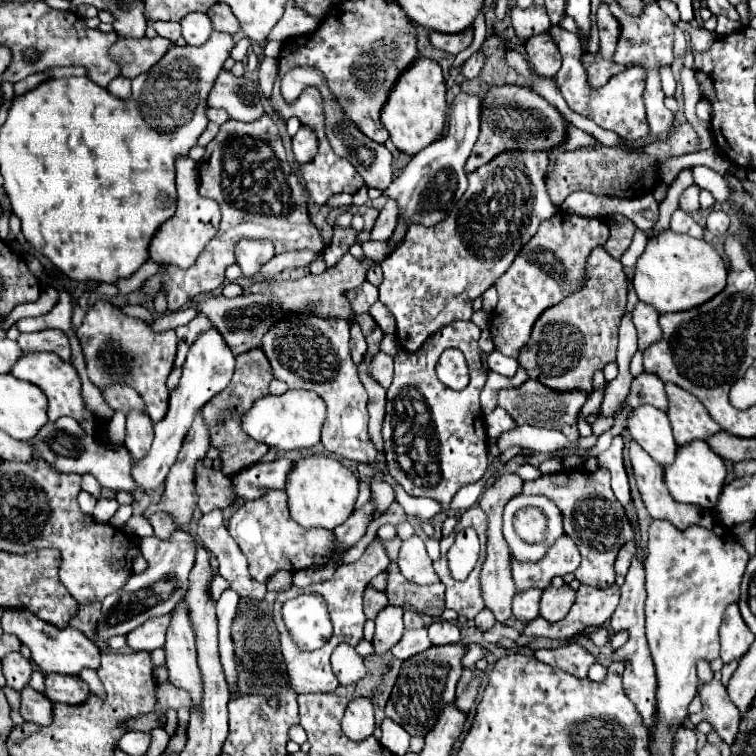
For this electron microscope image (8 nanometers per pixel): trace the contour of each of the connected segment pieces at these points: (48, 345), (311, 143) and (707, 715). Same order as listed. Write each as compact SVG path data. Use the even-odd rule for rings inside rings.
M44 329L36 333L22 333L18 337L18 345L22 351L52 351L60 359L70 361L70 341L68 335L60 329Z
M300 125L298 133L292 137L292 149L298 163L312 161L318 151L318 139L316 139L314 129L308 125Z
M716 679L708 683L698 683L698 697L702 701L702 713L690 715L692 725L700 721L708 721L718 731L718 735L728 745L732 745L738 733L740 717L738 717L738 709L734 709L732 701L728 699L726 687Z

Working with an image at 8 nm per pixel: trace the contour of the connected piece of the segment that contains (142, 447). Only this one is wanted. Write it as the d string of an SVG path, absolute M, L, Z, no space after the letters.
M128 413L126 415L126 441L124 441L124 445L130 449L134 460L139 461L148 453L153 439L152 421L146 413Z

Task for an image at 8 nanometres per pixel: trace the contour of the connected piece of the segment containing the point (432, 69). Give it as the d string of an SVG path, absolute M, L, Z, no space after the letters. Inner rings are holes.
M416 57L392 85L382 105L380 121L388 129L392 143L408 155L418 153L438 139L446 123L446 81L440 65L428 57Z

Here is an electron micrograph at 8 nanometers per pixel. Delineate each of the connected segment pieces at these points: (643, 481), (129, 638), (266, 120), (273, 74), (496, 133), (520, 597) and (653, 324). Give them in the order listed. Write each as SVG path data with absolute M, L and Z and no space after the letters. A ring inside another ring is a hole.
M630 441L628 453L630 453L630 463L632 463L636 485L640 489L642 501L644 501L648 513L652 515L652 519L666 519L666 521L670 521L678 529L688 529L690 525L700 525L700 527L714 527L716 525L716 517L714 517L712 511L702 509L700 505L678 503L678 501L674 501L670 497L670 493L666 493L666 485L662 485L662 465L658 465L636 441Z
M152 617L144 621L140 627L136 627L132 633L126 635L126 643L132 651L154 651L164 645L166 629L168 629L170 617Z
M262 115L252 123L236 119L222 123L218 135L206 145L206 153L198 163L198 173L198 191L202 197L218 201L222 221L216 237L200 253L194 267L184 271L166 265L162 283L168 291L170 311L182 309L198 293L216 291L224 285L224 271L234 263L234 245L240 239L268 239L274 243L276 255L296 249L324 249L322 237L306 211L308 193L292 173L278 127L268 115Z
M264 57L260 67L258 67L258 83L262 87L262 93L266 97L272 95L272 85L278 77L278 59L272 59L272 57Z
M520 85L492 87L484 97L480 137L478 137L464 169L466 169L466 173L472 173L474 169L478 169L478 165L484 165L484 161L490 161L490 157L494 157L494 153L502 153L502 149L548 151L562 143L564 131L566 131L566 121L562 119L558 109L552 107L544 97L540 97L532 89L520 87ZM492 117L496 117L496 121L492 121Z
M524 589L524 591L516 591L514 601L512 601L512 611L514 617L520 621L528 621L538 617L538 599L540 599L542 591L540 589Z
M638 303L636 309L632 311L632 319L638 331L638 349L644 351L650 343L658 341L662 337L660 325L658 325L658 311L646 303Z

